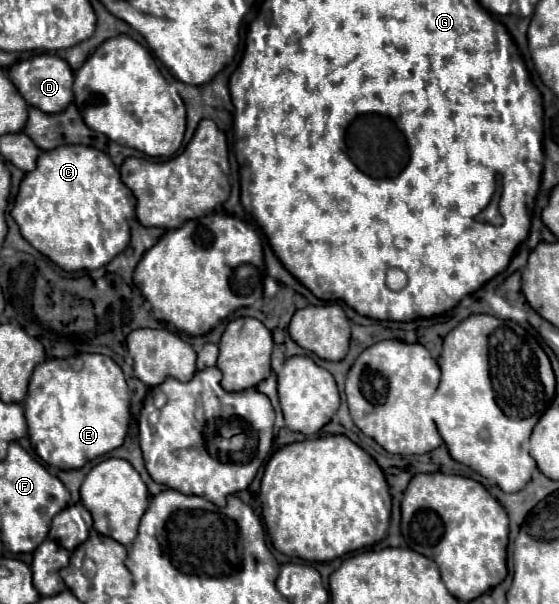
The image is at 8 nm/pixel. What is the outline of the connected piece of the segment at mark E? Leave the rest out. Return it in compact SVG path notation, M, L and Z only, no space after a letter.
M82 353L69 358L49 358L39 364L31 376L29 394L23 408L35 454L45 464L57 466L61 470L81 468L89 460L119 448L125 440L129 426L129 390L123 372L109 356L103 354Z

